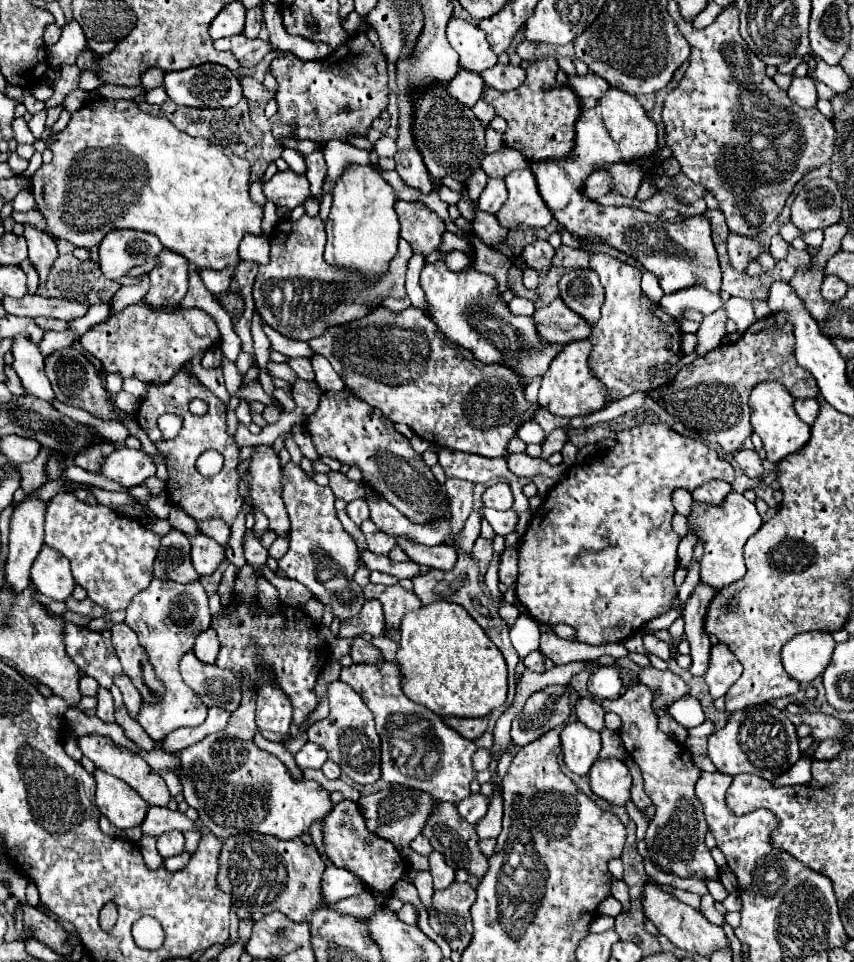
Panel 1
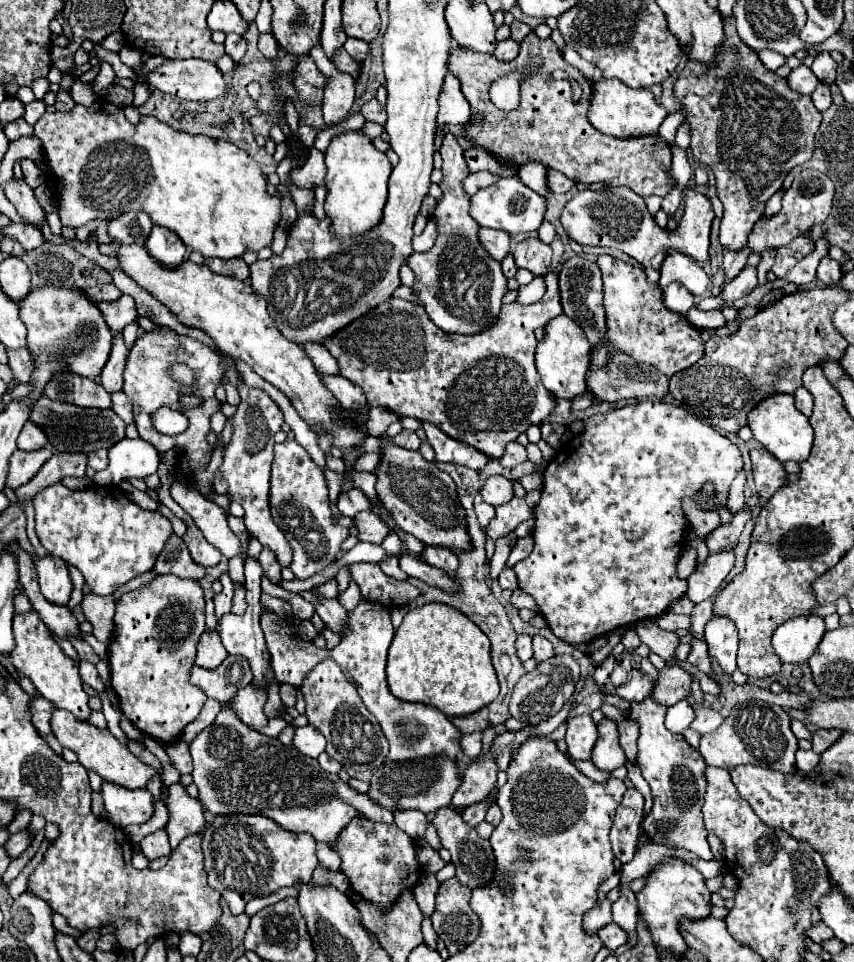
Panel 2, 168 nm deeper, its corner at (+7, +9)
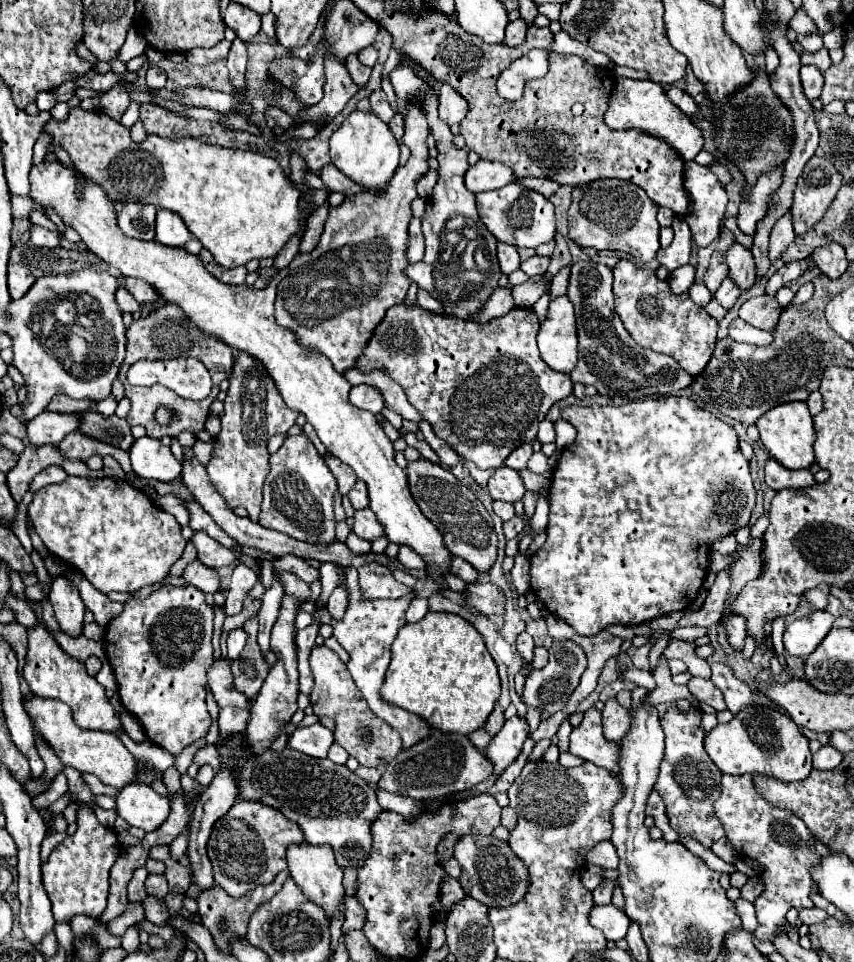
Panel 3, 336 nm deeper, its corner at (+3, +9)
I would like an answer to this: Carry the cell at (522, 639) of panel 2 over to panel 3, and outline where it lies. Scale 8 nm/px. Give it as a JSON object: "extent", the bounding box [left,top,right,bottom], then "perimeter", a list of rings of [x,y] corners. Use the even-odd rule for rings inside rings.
{"extent":[517,633,533,663],"perimeter":[[[521,633],[517,637],[517,651],[521,653],[525,663],[533,661],[533,637],[529,633]]]}

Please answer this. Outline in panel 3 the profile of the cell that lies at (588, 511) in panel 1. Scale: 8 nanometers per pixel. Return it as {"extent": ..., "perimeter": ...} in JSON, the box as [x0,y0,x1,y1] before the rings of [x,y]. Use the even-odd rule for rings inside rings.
{"extent":[531,397,755,637],"perimeter":[[[689,397],[641,399],[641,401],[631,401],[631,403],[627,403],[627,405],[621,405],[621,407],[611,407],[611,405],[607,405],[607,407],[599,407],[599,405],[595,405],[595,407],[579,407],[579,405],[573,405],[573,407],[567,407],[567,409],[563,411],[563,419],[569,421],[569,423],[577,429],[577,439],[575,439],[575,443],[573,443],[571,447],[563,449],[563,453],[561,453],[561,457],[559,457],[555,469],[553,469],[553,479],[551,479],[551,489],[549,489],[549,509],[551,509],[551,513],[549,513],[549,523],[547,523],[547,541],[545,541],[543,547],[531,557],[531,589],[533,589],[533,593],[545,603],[545,607],[547,607],[555,617],[563,619],[563,621],[565,621],[567,625],[571,625],[579,635],[587,635],[587,637],[597,635],[599,631],[603,631],[603,629],[609,627],[609,625],[617,625],[617,623],[621,623],[621,625],[639,625],[639,623],[651,621],[651,619],[655,619],[655,617],[661,617],[661,615],[665,615],[665,613],[673,613],[673,611],[683,611],[683,609],[687,609],[687,607],[695,601],[695,597],[697,597],[697,593],[699,593],[699,589],[701,589],[701,585],[703,585],[703,579],[705,579],[705,575],[707,575],[707,569],[709,569],[709,545],[711,545],[717,537],[723,537],[725,533],[735,533],[739,527],[749,525],[749,517],[751,517],[751,511],[753,511],[753,507],[755,507],[755,489],[753,489],[753,479],[751,479],[749,463],[743,459],[743,455],[741,455],[741,451],[739,451],[739,439],[737,439],[733,427],[727,425],[725,421],[717,419],[713,413],[709,413],[709,411],[705,411],[705,409],[701,409],[701,407],[697,407],[697,403],[693,403]],[[647,609],[651,609],[651,611],[653,611],[653,609],[663,609],[665,613],[643,613],[643,611],[647,611]]]}

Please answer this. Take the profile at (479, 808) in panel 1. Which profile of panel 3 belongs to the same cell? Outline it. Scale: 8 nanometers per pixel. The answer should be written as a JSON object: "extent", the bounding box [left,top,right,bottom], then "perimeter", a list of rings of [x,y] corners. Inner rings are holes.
{"extent":[483,717,529,775],"perimeter":[[[513,717],[505,721],[501,731],[491,739],[491,743],[483,749],[485,757],[493,763],[493,775],[501,775],[519,755],[523,741],[529,737],[529,725],[521,717]]]}

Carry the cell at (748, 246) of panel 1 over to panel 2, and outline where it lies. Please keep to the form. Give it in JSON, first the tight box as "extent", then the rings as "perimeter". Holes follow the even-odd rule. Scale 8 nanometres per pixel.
{"extent":[723,169,835,285],"perimeter":[[[803,169],[791,183],[791,187],[787,189],[785,197],[783,197],[783,209],[781,213],[777,213],[775,217],[771,219],[759,219],[757,225],[753,227],[751,235],[749,235],[749,245],[739,251],[739,253],[731,253],[731,251],[725,251],[725,259],[723,259],[723,271],[725,271],[725,283],[727,285],[731,279],[735,279],[741,269],[747,265],[747,255],[751,251],[757,251],[757,253],[763,253],[765,249],[769,247],[781,247],[781,245],[787,245],[789,241],[793,241],[795,237],[807,233],[813,225],[825,221],[825,217],[829,215],[831,211],[831,203],[833,203],[833,193],[835,193],[835,185],[833,181],[817,171],[817,169]]]}

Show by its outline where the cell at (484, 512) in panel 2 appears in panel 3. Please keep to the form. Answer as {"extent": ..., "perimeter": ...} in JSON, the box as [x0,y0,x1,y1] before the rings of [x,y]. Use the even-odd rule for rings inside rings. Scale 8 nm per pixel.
{"extent":[493,501,515,521],"perimeter":[[[493,501],[493,511],[503,519],[503,521],[509,521],[515,511],[513,511],[513,505],[511,503],[505,503],[505,501]]]}

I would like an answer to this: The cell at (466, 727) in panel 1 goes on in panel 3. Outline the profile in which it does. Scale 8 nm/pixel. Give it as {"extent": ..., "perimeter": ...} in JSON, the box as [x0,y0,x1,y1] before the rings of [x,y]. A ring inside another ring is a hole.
{"extent":[483,705,505,735],"perimeter":[[[495,705],[493,713],[487,717],[483,729],[485,729],[489,735],[495,735],[495,733],[503,727],[503,723],[505,723],[505,719],[503,719],[503,709],[501,709],[499,705]]]}

